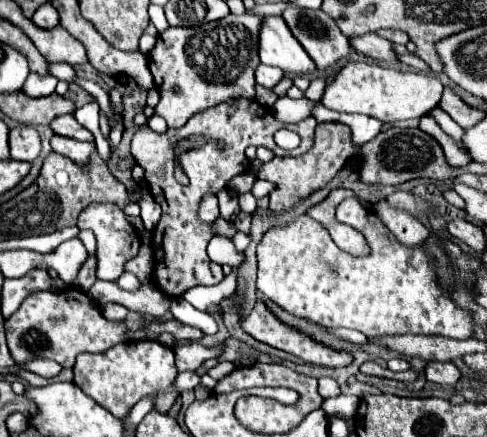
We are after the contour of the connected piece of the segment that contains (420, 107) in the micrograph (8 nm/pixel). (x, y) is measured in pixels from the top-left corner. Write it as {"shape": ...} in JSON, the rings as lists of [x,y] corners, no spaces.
{"shape":[[[353,61],[347,63],[337,77],[327,85],[321,103],[327,109],[339,113],[363,113],[375,117],[383,123],[393,123],[399,119],[423,117],[427,115],[441,99],[443,83],[435,75],[413,73],[413,71],[397,71],[393,67],[383,67],[375,63]]]}

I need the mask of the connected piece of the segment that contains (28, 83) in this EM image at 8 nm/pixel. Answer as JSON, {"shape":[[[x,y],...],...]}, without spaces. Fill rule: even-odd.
{"shape":[[[31,73],[23,85],[23,91],[31,97],[41,97],[41,95],[49,95],[55,91],[55,85],[57,85],[57,79],[51,77],[51,75],[37,75],[37,73]]]}

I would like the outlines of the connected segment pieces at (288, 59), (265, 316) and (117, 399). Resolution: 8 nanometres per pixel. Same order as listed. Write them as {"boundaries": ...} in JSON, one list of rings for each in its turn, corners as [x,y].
{"boundaries":[[[[281,15],[263,17],[259,29],[259,59],[261,63],[279,67],[285,73],[305,75],[315,69],[315,63],[299,41],[295,41]]],[[[257,299],[255,307],[251,309],[251,313],[241,319],[241,327],[243,327],[243,331],[249,333],[253,339],[257,339],[257,341],[261,341],[261,343],[267,343],[267,345],[271,345],[271,347],[275,347],[275,349],[281,349],[281,351],[285,351],[285,353],[291,353],[291,355],[295,355],[295,357],[303,359],[305,363],[311,363],[311,365],[347,367],[347,365],[353,363],[353,355],[349,355],[349,353],[345,353],[345,351],[337,351],[337,349],[333,349],[333,347],[329,347],[329,345],[313,339],[311,335],[307,335],[307,333],[303,333],[303,331],[295,329],[295,327],[285,325],[279,317],[275,317],[275,315],[265,307],[265,303],[263,303],[261,299]]],[[[129,341],[115,345],[105,353],[83,353],[77,357],[73,373],[73,383],[117,419],[125,419],[133,405],[145,397],[151,397],[153,409],[161,413],[167,413],[179,397],[179,391],[175,389],[177,367],[173,349],[165,349],[165,345],[157,341]]]]}

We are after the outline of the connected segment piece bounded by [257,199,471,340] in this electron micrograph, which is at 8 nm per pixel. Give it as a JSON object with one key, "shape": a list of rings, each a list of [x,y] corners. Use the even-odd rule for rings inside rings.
{"shape":[[[347,199],[337,207],[335,219],[339,223],[345,223],[365,237],[369,243],[369,255],[365,257],[353,257],[351,253],[341,251],[329,231],[309,215],[297,217],[289,227],[275,227],[269,229],[259,247],[257,247],[257,259],[259,259],[259,277],[257,277],[257,289],[267,295],[271,301],[281,305],[293,315],[311,319],[325,327],[347,327],[361,331],[363,335],[381,337],[381,335],[442,335],[452,339],[471,338],[471,319],[469,313],[459,309],[449,297],[443,295],[441,287],[435,283],[435,267],[429,261],[429,257],[421,247],[403,247],[391,231],[385,229],[385,225],[379,221],[379,217],[361,207],[357,199]]]}

